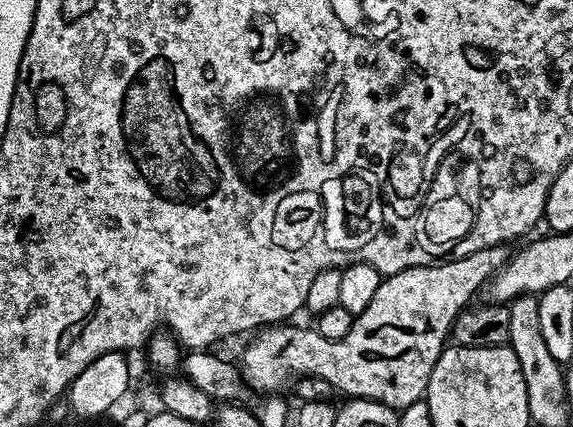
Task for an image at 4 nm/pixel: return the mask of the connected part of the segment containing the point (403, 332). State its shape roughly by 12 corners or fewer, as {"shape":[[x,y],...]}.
{"shape":[[503,245],[386,276],[343,339],[264,326],[250,390],[324,379],[396,409],[427,394]]}

